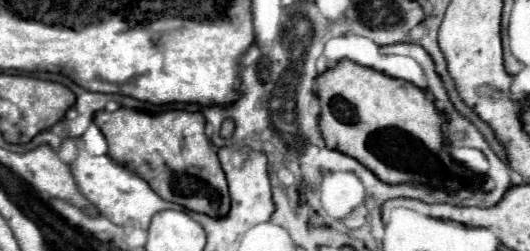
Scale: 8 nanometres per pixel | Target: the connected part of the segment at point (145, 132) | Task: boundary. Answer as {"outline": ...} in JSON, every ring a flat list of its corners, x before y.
{"outline":[[119,108,115,112,101,110,95,112,93,122,99,126,99,130,103,132,109,144,109,156,119,164,127,166,129,170,133,170,135,174,139,174,163,200,177,202,183,208,203,212,209,216,225,216,229,212,227,180,217,160,217,152,213,150,211,142,205,136,205,118,199,110,197,112,167,110,155,116,139,110,129,110,129,108]]}

